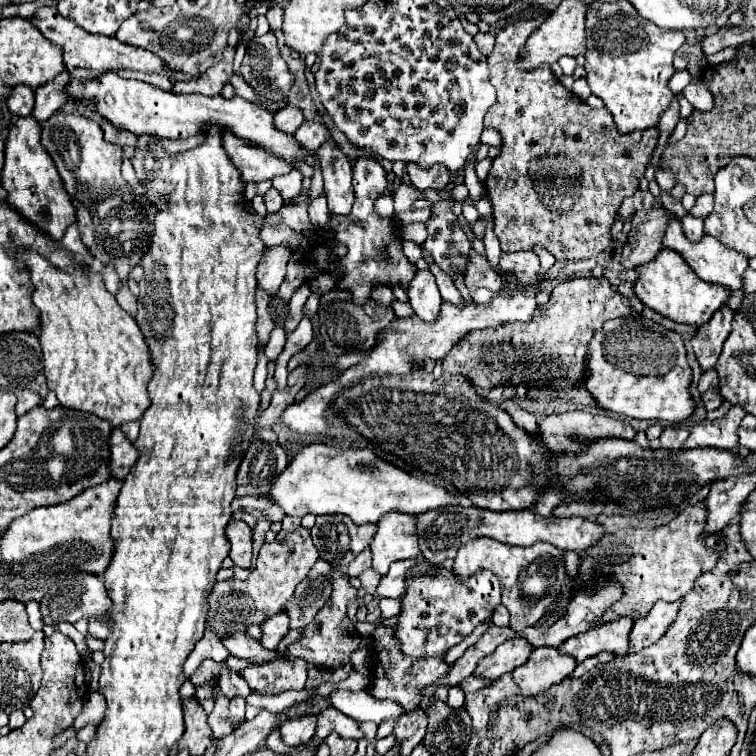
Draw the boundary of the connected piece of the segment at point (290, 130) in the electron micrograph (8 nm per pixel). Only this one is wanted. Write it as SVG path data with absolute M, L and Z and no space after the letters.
M290 104L284 110L276 112L276 116L274 116L274 124L278 124L278 128L282 128L282 132L286 132L286 134L294 134L302 122L304 122L302 112Z

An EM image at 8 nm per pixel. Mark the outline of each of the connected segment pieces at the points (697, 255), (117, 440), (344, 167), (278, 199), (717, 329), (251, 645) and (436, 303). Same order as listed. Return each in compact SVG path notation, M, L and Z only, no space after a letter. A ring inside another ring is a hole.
M680 218L670 220L670 224L668 224L666 232L664 232L662 244L664 244L666 248L676 250L676 252L686 260L686 264L698 274L698 278L702 278L702 280L706 280L706 282L720 284L720 286L724 286L724 288L728 288L728 290L740 290L740 288L742 288L742 274L744 274L744 270L748 268L748 258L742 256L742 254L738 254L738 252L734 252L734 250L730 250L730 248L726 248L722 242L710 238L708 234L704 234L700 242L690 242L690 240L684 236L684 232L682 232Z
M114 428L110 436L110 478L124 480L134 460L138 460L138 450L132 446L132 442L124 436L120 428Z
M326 140L326 144L316 150L316 156L324 174L324 196L330 214L350 214L354 204L352 162L340 152L334 140Z
M270 188L266 194L264 194L264 204L266 204L266 210L272 214L272 212L278 212L282 208L282 196L276 192L276 188Z
M722 306L712 318L710 322L702 324L698 328L698 332L692 338L692 350L698 358L698 364L702 368L702 372L708 372L712 368L716 368L716 360L722 352L722 344L726 340L726 336L730 334L730 322L732 322L734 312L728 306Z
M234 632L234 636L222 636L222 644L232 656L248 660L250 664L262 664L278 658L276 652L262 648L260 642L246 636L246 632Z
M418 270L414 280L410 282L408 288L408 302L414 310L414 314L426 322L434 322L438 318L440 306L442 306L442 296L438 292L436 280L430 274L430 270Z

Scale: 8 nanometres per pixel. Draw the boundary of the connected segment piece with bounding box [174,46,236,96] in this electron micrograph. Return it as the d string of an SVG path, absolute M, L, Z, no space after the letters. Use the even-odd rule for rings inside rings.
M226 46L226 52L222 54L222 60L206 70L200 78L188 80L188 82L176 82L174 92L176 94L204 94L204 96L218 96L222 86L232 78L232 60L234 60L234 46Z

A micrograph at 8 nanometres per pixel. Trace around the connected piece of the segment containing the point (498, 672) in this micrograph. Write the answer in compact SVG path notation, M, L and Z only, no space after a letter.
M512 638L504 644L500 644L492 654L484 656L478 660L478 666L474 670L474 676L480 676L480 678L486 678L486 680L496 680L500 678L502 674L506 672L512 672L514 668L522 666L528 656L532 654L532 646L522 640L522 638Z

